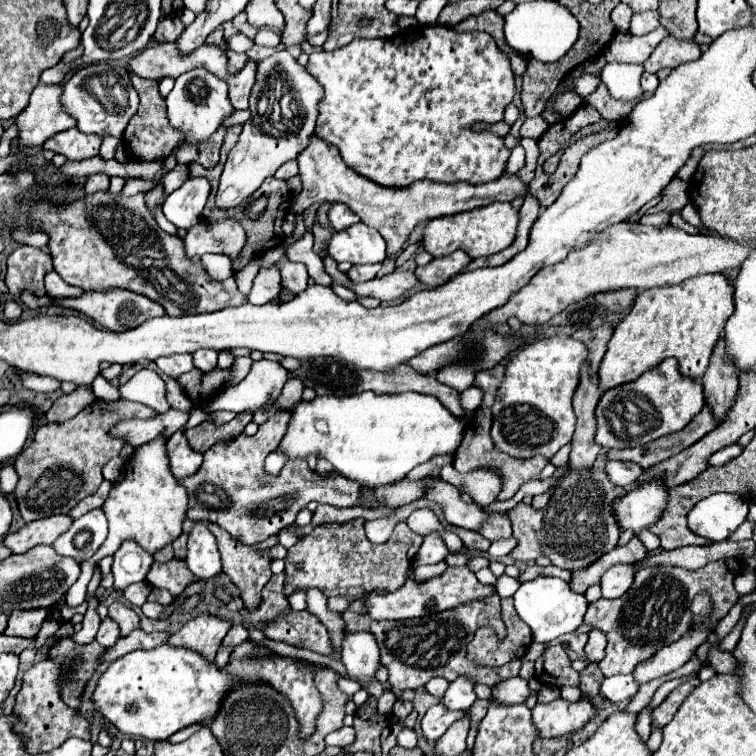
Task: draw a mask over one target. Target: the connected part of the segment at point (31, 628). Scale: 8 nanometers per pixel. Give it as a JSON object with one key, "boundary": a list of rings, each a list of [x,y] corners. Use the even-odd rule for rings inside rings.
{"boundary":[[[40,608],[40,610],[32,610],[32,612],[12,612],[8,618],[8,626],[6,626],[6,636],[20,636],[20,638],[28,638],[28,640],[36,640],[42,622],[48,618],[48,610]]]}

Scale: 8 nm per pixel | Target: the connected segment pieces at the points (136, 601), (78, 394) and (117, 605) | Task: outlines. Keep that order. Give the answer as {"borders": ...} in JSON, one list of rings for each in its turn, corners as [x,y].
{"borders":[[[[146,580],[140,582],[140,584],[136,582],[136,584],[132,584],[132,586],[128,586],[128,588],[124,590],[124,598],[126,598],[132,606],[142,606],[142,604],[146,602],[150,590],[152,590],[152,586],[150,586]]],[[[78,388],[72,394],[60,396],[52,404],[52,408],[48,410],[46,420],[48,420],[48,424],[50,422],[66,422],[66,420],[74,418],[80,410],[84,410],[86,406],[90,406],[94,400],[96,400],[96,396],[94,396],[94,392],[90,388]]],[[[112,602],[112,604],[108,606],[108,616],[118,622],[120,630],[122,630],[122,636],[128,636],[134,628],[140,626],[138,614],[136,614],[132,608],[124,606],[122,602]]]]}

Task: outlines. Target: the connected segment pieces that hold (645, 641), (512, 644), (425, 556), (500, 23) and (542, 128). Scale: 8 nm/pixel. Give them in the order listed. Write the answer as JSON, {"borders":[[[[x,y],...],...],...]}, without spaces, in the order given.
{"borders":[[[[724,560],[712,562],[700,570],[684,570],[676,566],[660,566],[660,568],[646,566],[636,572],[634,584],[624,596],[616,600],[602,598],[594,604],[588,604],[584,622],[594,624],[608,638],[606,658],[598,664],[602,674],[604,676],[632,674],[640,662],[650,658],[664,644],[672,644],[672,640],[678,640],[678,636],[684,636],[684,632],[692,628],[690,604],[696,592],[702,592],[702,590],[712,592],[712,600],[714,600],[712,612],[716,612],[716,618],[722,620],[726,612],[734,606],[732,580],[734,580],[734,572],[728,570]]],[[[513,598],[501,599],[501,615],[506,626],[506,638],[500,640],[494,632],[494,628],[482,626],[474,640],[468,644],[468,658],[476,664],[484,666],[502,666],[508,660],[522,658],[532,644],[532,632],[528,624],[520,620],[520,616],[514,610]]],[[[430,534],[430,536],[424,538],[420,550],[416,552],[414,564],[416,566],[420,566],[420,564],[436,564],[436,562],[444,560],[446,556],[448,556],[448,548],[442,542],[442,538],[438,534]]],[[[488,10],[488,12],[482,12],[478,16],[472,16],[472,18],[466,18],[464,22],[460,22],[458,26],[454,26],[458,32],[466,31],[484,31],[490,32],[499,48],[509,57],[515,50],[510,48],[507,44],[504,36],[504,18],[498,16],[494,10]]],[[[540,115],[537,117],[529,117],[523,122],[520,128],[520,135],[522,138],[529,137],[539,139],[548,128],[548,124],[544,122]]]]}

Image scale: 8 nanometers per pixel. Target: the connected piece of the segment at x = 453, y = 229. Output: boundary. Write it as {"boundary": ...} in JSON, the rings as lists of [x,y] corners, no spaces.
{"boundary":[[[496,202],[484,208],[476,208],[472,212],[440,216],[430,220],[422,234],[422,248],[434,258],[448,256],[454,250],[464,250],[470,258],[490,256],[508,248],[508,244],[512,244],[516,236],[516,226],[518,226],[518,210],[514,210],[512,204],[508,202]]]}

